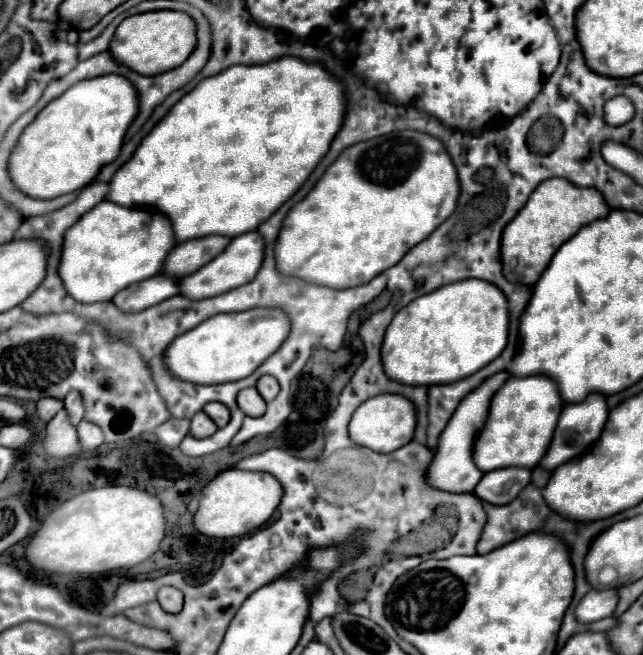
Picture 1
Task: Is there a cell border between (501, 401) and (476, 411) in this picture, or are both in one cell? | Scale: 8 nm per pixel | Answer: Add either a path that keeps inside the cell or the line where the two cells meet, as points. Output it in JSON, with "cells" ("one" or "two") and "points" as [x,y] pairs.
{"cells":"two","points":[[483,474],[483,472],[476,468],[472,460],[474,438],[486,421],[492,396],[504,385],[504,382],[509,377]]}

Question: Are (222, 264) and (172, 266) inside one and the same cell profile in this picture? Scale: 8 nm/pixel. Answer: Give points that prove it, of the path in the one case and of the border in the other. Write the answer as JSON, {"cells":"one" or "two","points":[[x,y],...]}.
{"cells":"two","points":[[179,279],[193,274],[196,270],[202,268],[204,264],[208,264],[210,260],[213,260],[226,248],[231,239]]}

